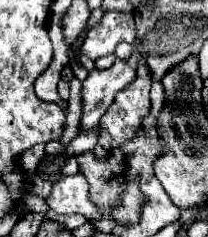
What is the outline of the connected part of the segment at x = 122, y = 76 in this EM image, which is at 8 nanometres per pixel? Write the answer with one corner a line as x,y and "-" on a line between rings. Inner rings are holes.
134,50
128,60
116,60
110,68
98,70
94,68
88,78
84,80
82,100
84,100
84,116
82,116
82,128
92,128
100,122
102,114
112,104
118,90
130,86
134,82
136,64
140,54

